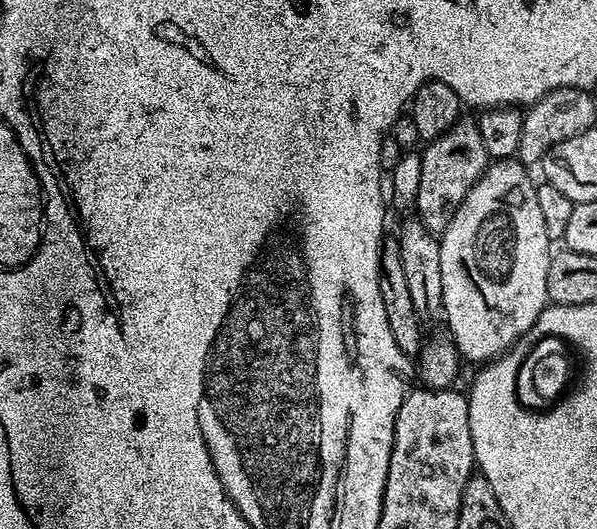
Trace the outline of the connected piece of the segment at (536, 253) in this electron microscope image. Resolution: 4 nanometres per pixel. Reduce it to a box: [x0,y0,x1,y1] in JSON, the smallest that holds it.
[439,159,553,363]

